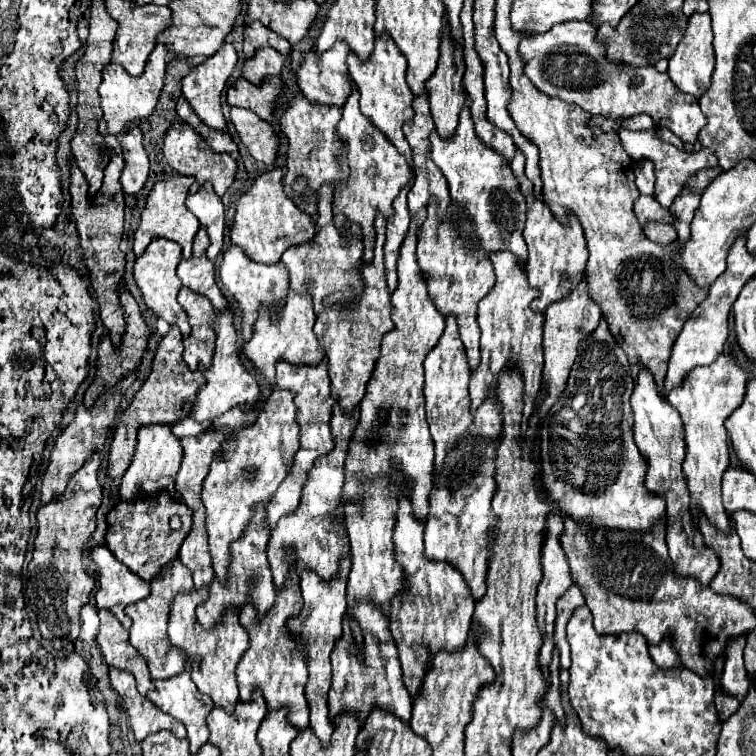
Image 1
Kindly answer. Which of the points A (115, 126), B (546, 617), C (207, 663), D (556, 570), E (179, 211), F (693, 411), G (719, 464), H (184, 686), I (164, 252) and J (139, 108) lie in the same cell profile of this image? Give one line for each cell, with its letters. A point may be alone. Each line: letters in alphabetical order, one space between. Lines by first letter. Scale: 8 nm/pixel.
A J
B D
C
E
F G
H
I

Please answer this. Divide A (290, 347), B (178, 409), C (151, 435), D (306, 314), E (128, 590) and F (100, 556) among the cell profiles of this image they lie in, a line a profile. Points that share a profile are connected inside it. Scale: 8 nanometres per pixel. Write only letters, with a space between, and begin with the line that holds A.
A D
B
C
E F

